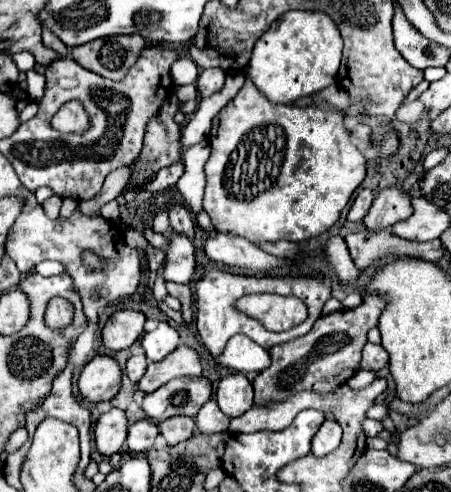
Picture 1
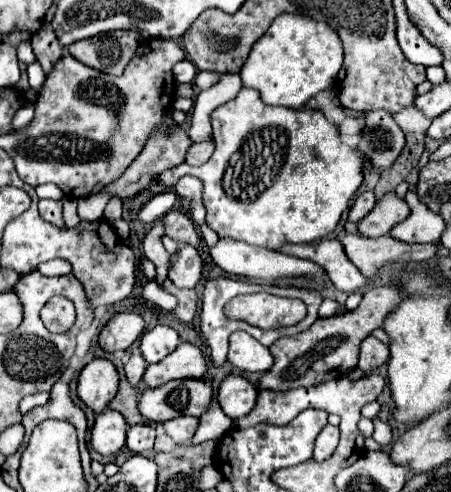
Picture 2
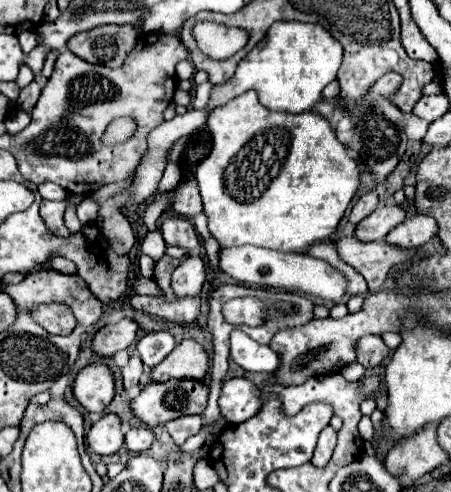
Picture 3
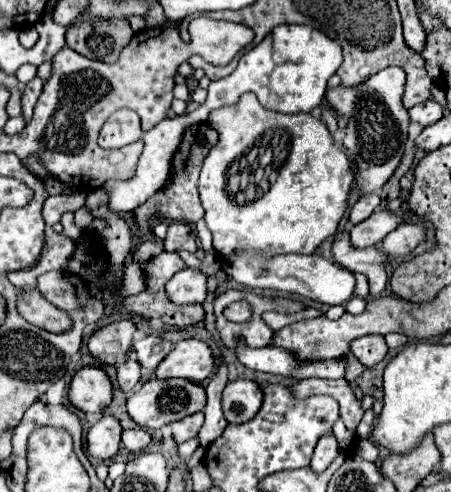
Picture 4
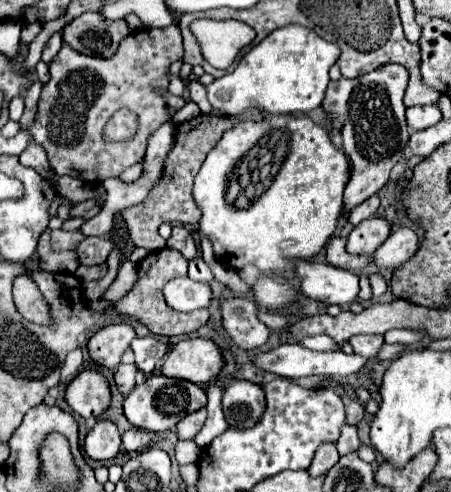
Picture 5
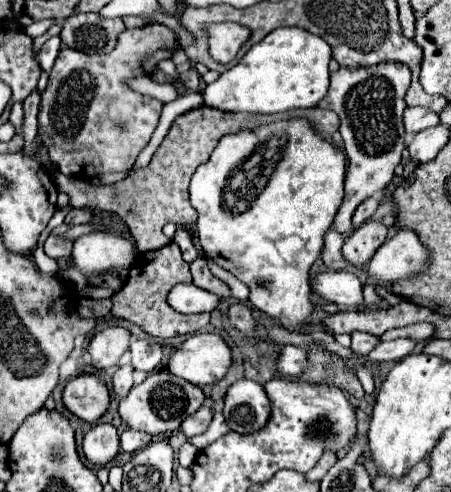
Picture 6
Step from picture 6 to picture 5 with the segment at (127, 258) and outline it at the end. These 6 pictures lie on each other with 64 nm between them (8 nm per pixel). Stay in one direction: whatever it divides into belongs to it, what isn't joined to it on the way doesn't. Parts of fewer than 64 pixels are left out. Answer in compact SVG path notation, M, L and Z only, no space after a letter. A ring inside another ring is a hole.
M84 238L76 248L78 260L86 266L106 262L110 250L112 250L112 242L108 238Z

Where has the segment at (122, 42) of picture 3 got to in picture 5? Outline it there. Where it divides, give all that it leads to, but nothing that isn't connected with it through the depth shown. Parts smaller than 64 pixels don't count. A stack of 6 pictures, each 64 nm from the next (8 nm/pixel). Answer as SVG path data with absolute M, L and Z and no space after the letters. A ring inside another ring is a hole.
M86 12L84 16L74 18L64 30L64 42L76 52L96 58L112 58L124 40L130 34L126 20L106 20L98 12Z

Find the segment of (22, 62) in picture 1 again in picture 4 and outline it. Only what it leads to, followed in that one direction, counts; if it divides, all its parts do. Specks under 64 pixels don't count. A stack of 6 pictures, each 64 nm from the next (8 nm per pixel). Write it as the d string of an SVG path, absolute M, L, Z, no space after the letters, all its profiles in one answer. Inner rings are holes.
M28 26L28 28L20 30L20 44L24 48L32 48L36 42L38 42L38 32L36 32L34 26Z

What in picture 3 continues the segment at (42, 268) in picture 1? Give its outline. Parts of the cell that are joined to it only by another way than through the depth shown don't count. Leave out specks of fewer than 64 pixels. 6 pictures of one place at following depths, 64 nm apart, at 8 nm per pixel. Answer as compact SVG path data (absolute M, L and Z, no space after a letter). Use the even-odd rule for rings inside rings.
M62 257L53 258L50 268L64 274L74 274L77 271L74 262Z

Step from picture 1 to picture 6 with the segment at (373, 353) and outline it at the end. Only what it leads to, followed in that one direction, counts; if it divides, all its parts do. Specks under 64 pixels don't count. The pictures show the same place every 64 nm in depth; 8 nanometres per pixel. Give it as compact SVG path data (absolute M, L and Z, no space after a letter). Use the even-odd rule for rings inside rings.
M354 332L352 334L352 352L354 354L370 354L378 346L380 338L364 332Z

